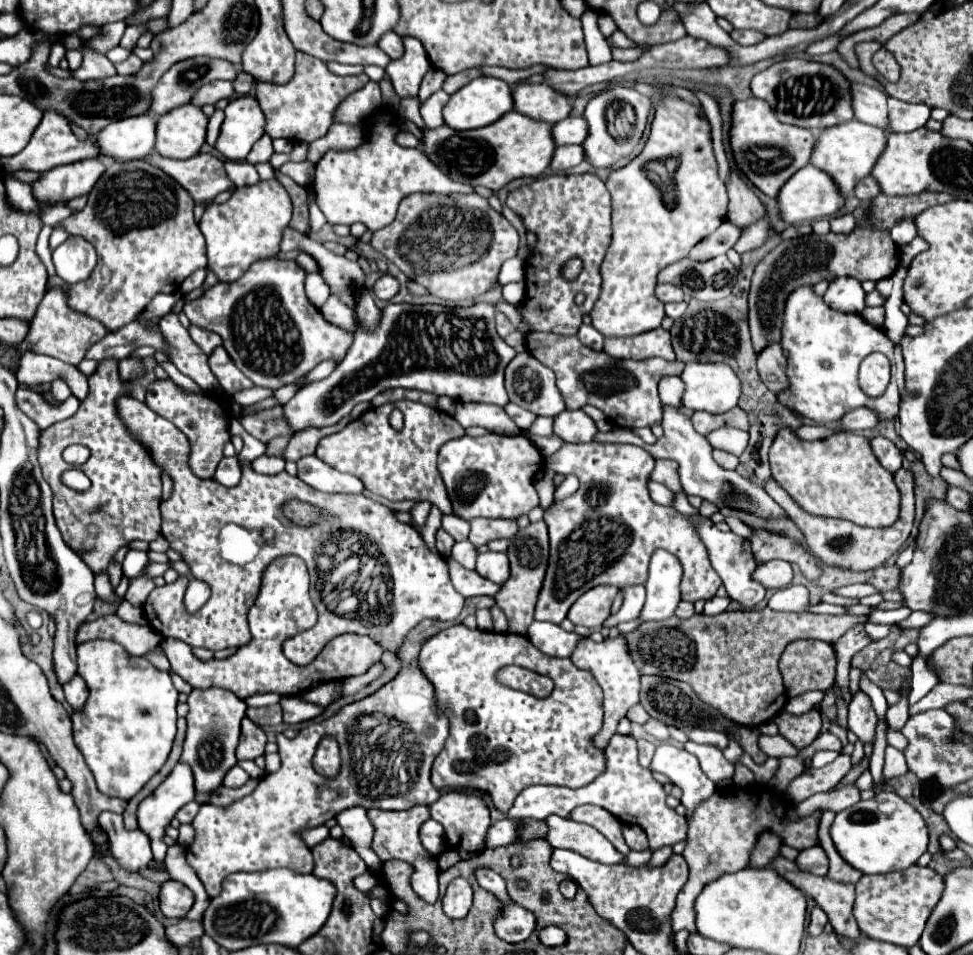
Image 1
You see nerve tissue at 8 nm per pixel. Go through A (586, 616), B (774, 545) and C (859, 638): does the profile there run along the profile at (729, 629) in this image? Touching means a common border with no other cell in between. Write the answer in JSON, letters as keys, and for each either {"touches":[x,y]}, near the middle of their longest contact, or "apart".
{"A":"apart","B":"apart","C":{"touches":[847,630]}}

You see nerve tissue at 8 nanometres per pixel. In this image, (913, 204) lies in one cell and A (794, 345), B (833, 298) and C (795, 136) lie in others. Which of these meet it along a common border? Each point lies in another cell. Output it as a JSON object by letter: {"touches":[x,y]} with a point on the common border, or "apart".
{"A":{"touches":[784,308]},"B":{"touches":[847,276]},"C":"apart"}

